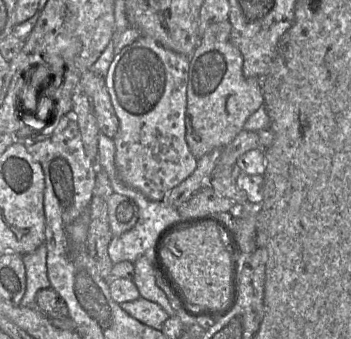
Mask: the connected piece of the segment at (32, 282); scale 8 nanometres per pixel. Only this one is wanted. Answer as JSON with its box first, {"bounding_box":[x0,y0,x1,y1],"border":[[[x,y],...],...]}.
{"bounding_box":[20,243,51,307],"border":[[[42,243],[35,251],[23,255],[26,270],[26,291],[20,305],[35,307],[35,298],[39,290],[51,287],[47,275],[47,247]]]}

